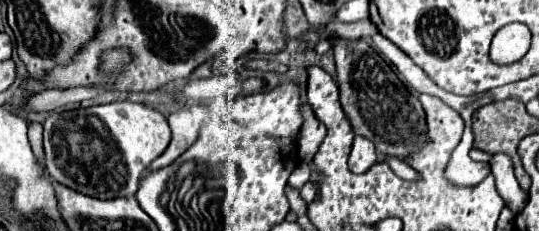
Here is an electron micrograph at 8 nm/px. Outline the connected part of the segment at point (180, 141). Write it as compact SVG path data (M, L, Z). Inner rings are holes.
M190 105L186 109L172 113L168 117L168 123L170 123L170 129L172 129L172 141L166 147L166 151L158 159L154 159L154 163L150 163L150 167L144 171L144 175L158 171L158 169L170 165L172 161L176 161L196 141L204 115L206 115L204 105Z

